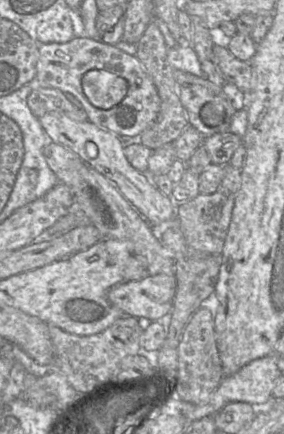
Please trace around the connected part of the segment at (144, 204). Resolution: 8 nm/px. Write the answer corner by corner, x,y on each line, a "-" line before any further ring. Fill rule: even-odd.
47,113
39,121
52,142
59,143
79,155
81,160
103,174
147,220
150,225
158,225
176,217
177,205
163,194
152,182
149,174
134,168
127,160
124,146
119,137
90,121
77,122
59,113

